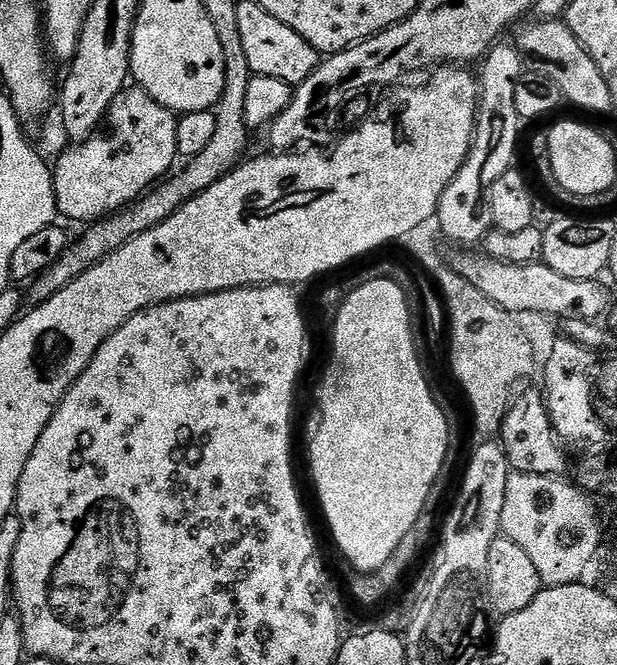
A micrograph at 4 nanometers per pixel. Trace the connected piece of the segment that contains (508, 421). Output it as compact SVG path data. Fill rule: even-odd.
M539 391L524 392L511 401L499 430L498 440L508 455L509 465L515 471L533 472L543 476L560 476L567 473L564 472L568 468L568 456L564 453L565 445L552 429L548 408L544 405L544 397Z

